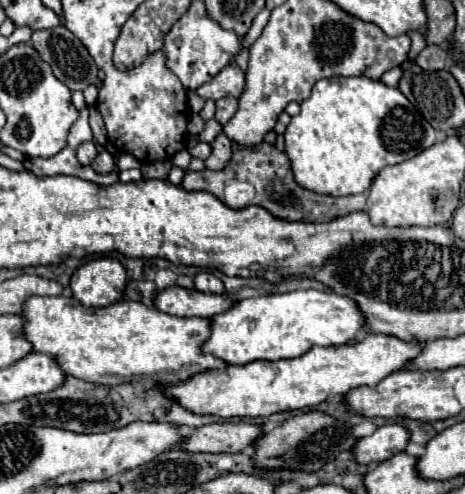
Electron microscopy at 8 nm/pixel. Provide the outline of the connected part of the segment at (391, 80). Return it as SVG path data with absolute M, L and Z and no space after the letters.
M392 67L392 69L388 69L388 71L380 77L380 81L382 81L384 85L396 87L398 81L400 81L400 77L402 77L402 69L400 69L400 67Z

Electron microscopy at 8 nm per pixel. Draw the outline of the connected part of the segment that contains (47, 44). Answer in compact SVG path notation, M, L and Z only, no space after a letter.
M64 25L34 31L30 43L52 67L54 77L60 79L68 89L84 91L88 85L96 83L98 67L94 65L94 59L86 53L82 41Z

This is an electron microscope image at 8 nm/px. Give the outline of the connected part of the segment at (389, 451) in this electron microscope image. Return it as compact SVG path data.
M388 423L378 427L370 437L362 437L354 445L354 457L358 463L380 463L390 459L394 453L406 449L410 431L398 423Z

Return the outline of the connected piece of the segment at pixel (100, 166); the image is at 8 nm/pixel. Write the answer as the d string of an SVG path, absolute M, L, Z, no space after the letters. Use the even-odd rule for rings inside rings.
M102 151L96 159L94 159L94 163L90 165L98 175L108 175L110 171L114 171L116 169L116 163L114 163L114 157L108 153L108 151Z

